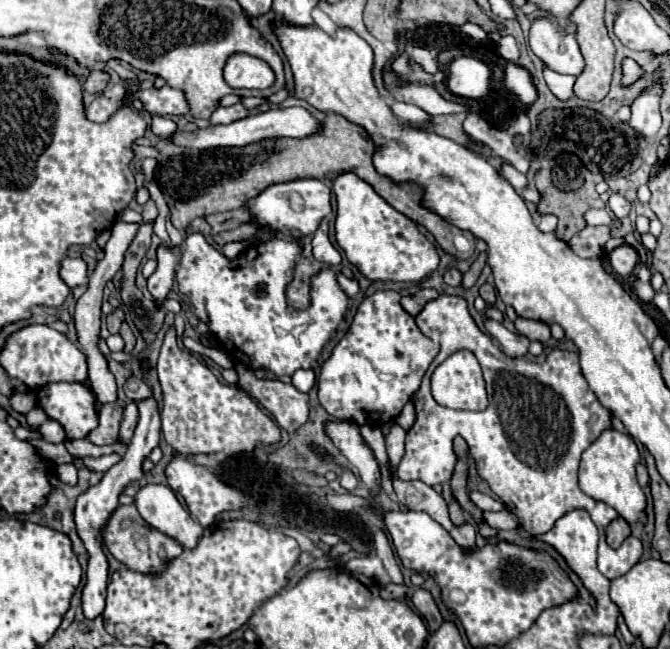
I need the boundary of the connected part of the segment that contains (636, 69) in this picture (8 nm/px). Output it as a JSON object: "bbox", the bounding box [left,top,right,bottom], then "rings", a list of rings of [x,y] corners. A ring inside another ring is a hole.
{"bbox":[622,59,644,87],"rings":[[[634,59],[622,61],[622,87],[630,87],[632,83],[636,83],[642,77],[644,77],[644,69]]]}

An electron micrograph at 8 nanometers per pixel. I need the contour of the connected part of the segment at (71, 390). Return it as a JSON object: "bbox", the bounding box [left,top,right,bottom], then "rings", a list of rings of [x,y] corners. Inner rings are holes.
{"bbox":[34,381,96,439],"rings":[[[58,381],[34,391],[38,407],[44,409],[48,419],[64,427],[66,439],[84,439],[96,425],[96,397],[86,383]]]}

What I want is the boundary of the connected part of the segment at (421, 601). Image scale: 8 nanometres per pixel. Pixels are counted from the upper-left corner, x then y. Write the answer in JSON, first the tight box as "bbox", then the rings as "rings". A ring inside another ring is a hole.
{"bbox":[414,589,442,631],"rings":[[[422,589],[414,591],[414,609],[420,613],[420,617],[424,617],[430,631],[436,631],[442,625],[442,615],[428,591]]]}

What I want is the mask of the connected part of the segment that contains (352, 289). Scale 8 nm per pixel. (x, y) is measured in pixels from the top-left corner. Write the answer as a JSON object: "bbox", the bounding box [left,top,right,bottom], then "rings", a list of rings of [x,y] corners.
{"bbox":[336,273,358,297],"rings":[[[338,273],[336,275],[336,281],[338,281],[338,285],[342,287],[342,291],[348,297],[356,297],[358,295],[358,283],[356,283],[356,279],[346,279],[342,273]]]}

